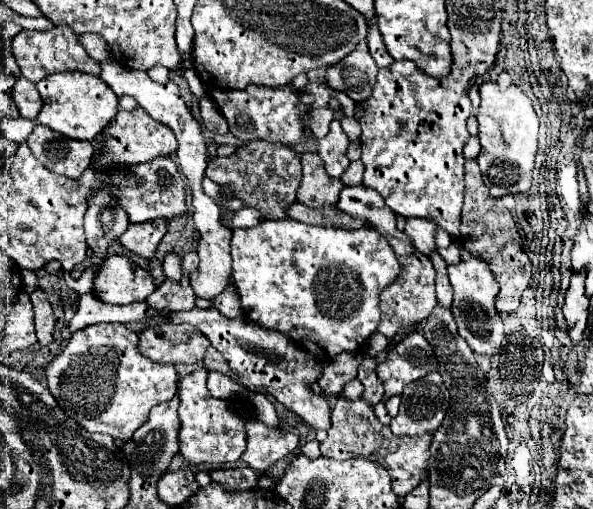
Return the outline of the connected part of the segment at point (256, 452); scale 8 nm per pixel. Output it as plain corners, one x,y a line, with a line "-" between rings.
246,414
246,432
248,432
248,448
242,454
242,460
258,470
266,472
276,460
290,454
300,440
266,440
266,426

